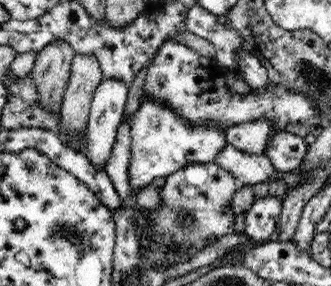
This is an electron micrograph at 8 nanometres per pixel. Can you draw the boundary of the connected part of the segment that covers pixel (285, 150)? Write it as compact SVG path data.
M280 129L271 136L271 140L268 140L265 154L272 166L282 173L301 167L307 147L303 137Z

